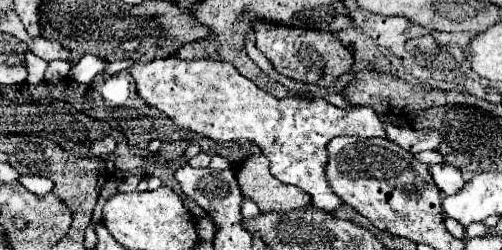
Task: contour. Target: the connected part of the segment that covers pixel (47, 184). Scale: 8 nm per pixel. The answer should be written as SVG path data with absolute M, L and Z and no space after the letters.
M22 176L20 184L36 196L46 196L48 192L52 192L52 186L54 186L52 180L44 176Z

